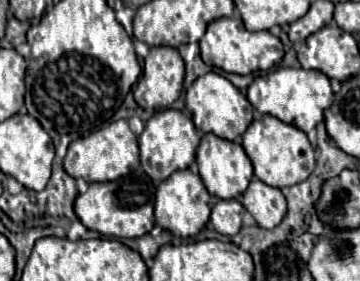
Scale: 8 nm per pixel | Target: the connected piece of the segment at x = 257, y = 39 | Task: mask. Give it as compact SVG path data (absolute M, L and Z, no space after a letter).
M237 16L229 18L219 18L207 26L205 36L199 40L201 44L201 58L209 66L217 66L225 72L235 72L235 74L253 74L253 72L267 72L279 60L283 58L285 50L283 44L277 36L273 36L267 30L261 32L249 32L243 26L243 20Z

